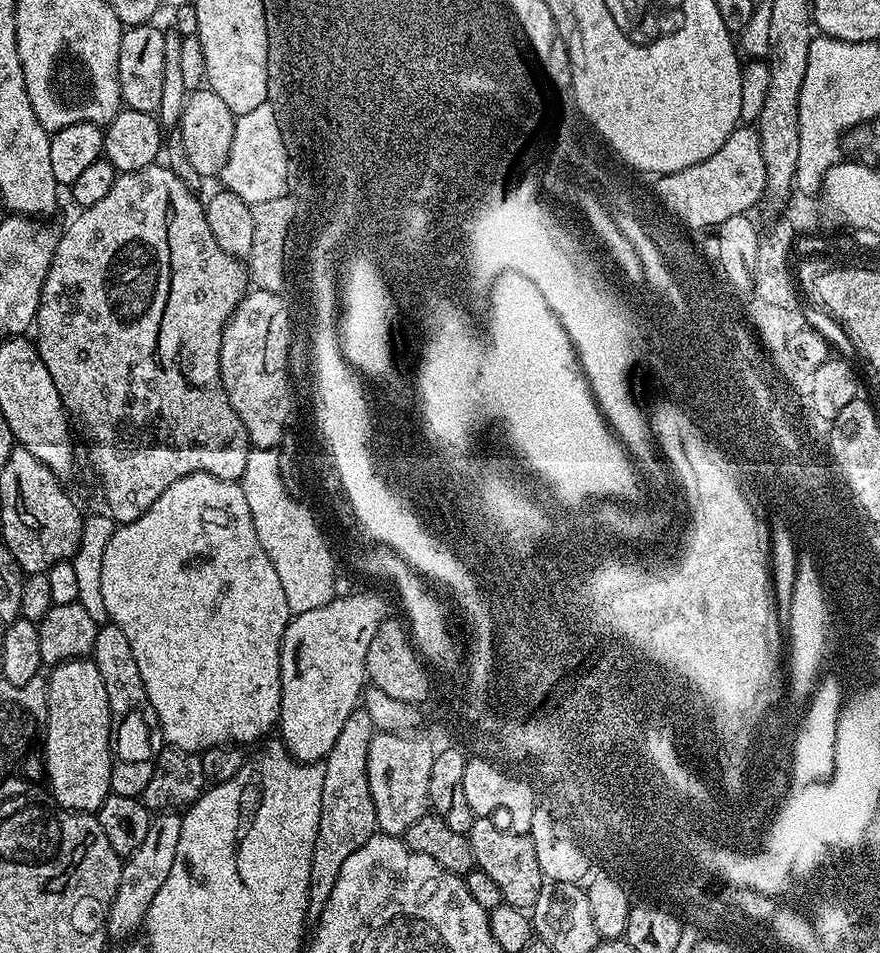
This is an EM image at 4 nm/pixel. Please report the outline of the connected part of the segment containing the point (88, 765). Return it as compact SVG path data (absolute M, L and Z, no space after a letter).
M85 658L83 660L68 660L64 664L57 664L47 673L48 686L48 725L44 727L42 737L42 768L48 771L48 784L52 787L51 799L55 800L61 808L69 808L71 812L99 813L102 802L112 792L112 766L114 763L114 729L112 727L112 711L110 710L110 698L106 694L106 682L102 682L102 674L98 674L98 666L95 660Z

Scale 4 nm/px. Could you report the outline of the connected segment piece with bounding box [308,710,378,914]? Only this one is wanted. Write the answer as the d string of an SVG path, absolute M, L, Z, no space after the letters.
M352 712L350 718L346 718L346 726L342 726L342 734L338 734L330 754L323 761L322 810L310 862L309 913L319 914L326 906L334 890L334 882L338 882L338 870L342 870L342 862L346 862L346 858L350 858L358 846L377 835L374 802L370 798L368 781L368 744L373 735L374 727L366 712Z

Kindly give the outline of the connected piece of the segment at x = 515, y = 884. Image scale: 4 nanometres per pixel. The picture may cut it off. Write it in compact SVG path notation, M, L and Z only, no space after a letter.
M482 816L473 819L472 828L467 832L470 846L474 850L476 867L490 874L502 890L504 903L530 910L534 902L538 902L538 894L546 882L542 870L539 868L537 851L529 835L520 835L507 827L499 828L492 816Z

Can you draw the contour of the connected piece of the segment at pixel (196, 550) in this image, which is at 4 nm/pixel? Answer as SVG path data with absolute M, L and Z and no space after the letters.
M205 472L183 476L178 478L178 482L174 482L174 486L169 486L162 493L162 498L158 498L158 502L154 502L154 506L150 506L150 510L146 510L146 514L142 514L142 518L138 518L129 524L119 525L106 546L106 554L102 554L102 602L106 606L108 620L116 624L118 630L122 630L122 634L126 634L126 638L130 641L130 650L134 650L134 662L138 662L138 674L142 674L142 682L146 686L146 694L150 698L150 706L154 706L154 714L158 714L158 722L164 739L171 747L180 748L184 752L199 754L219 744L249 746L248 744L254 743L255 740L261 739L260 741L263 741L269 735L267 732L271 728L273 731L277 727L280 718L280 639L284 637L290 613L286 602L286 594L282 591L282 582L279 580L277 572L274 571L274 562L270 562L270 558L266 558L266 550L262 550L262 542L258 542L258 534L254 530L254 518L250 518L250 505L246 503L246 494L242 494L237 481L214 478Z

